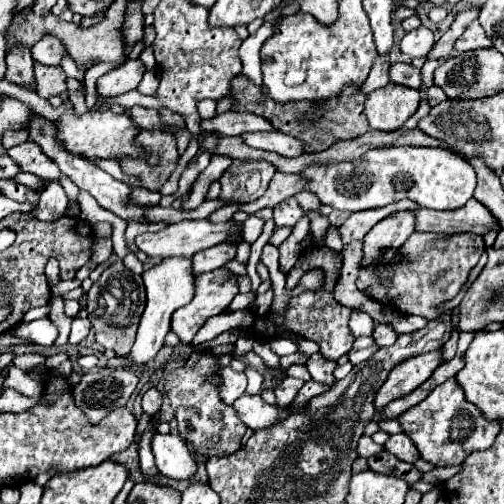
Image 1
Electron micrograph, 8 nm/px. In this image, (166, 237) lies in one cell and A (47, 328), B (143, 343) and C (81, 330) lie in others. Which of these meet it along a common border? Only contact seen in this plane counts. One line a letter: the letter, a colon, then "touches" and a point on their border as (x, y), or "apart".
A: apart
B: touches (176, 256)
C: apart

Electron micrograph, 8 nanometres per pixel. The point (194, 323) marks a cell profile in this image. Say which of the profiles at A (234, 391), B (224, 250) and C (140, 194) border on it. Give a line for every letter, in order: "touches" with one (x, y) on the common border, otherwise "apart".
A: apart
B: touches (210, 270)
C: apart

